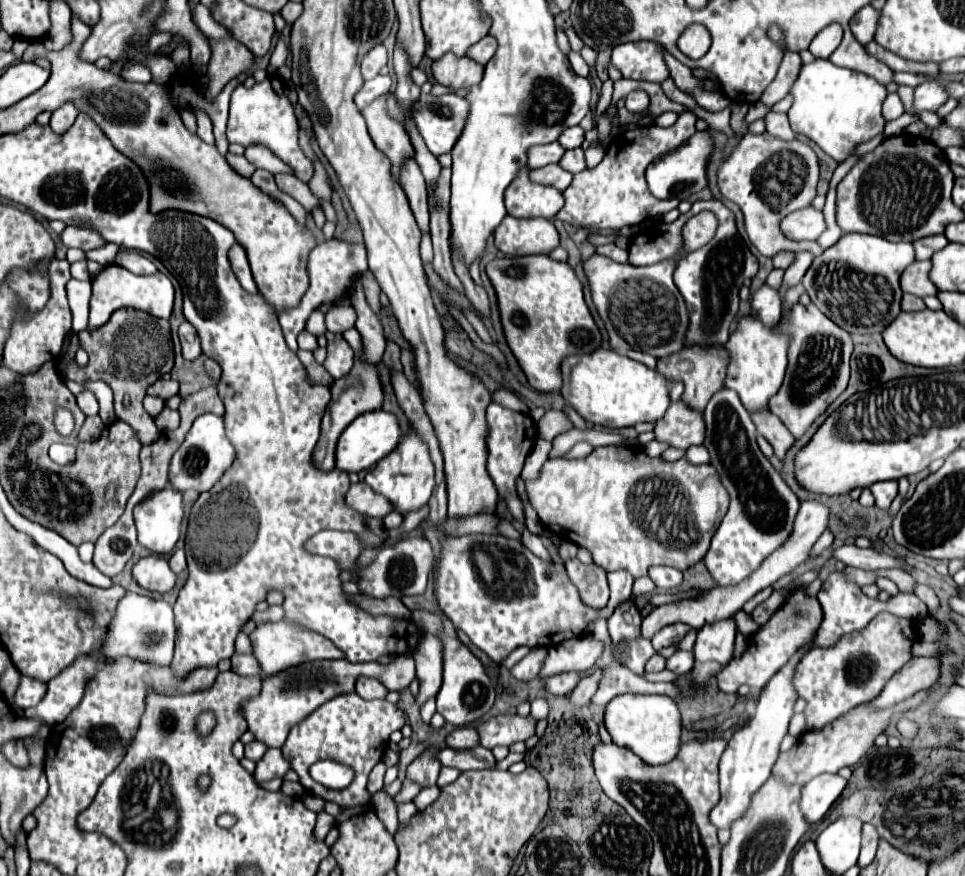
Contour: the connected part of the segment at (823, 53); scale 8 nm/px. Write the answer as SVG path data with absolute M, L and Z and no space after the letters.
M831 23L829 27L825 27L809 45L809 51L815 55L815 57L829 57L835 47L839 47L841 43L841 35L843 35L843 29L839 23Z

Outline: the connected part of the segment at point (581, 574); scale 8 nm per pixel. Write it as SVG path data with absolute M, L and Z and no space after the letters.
M575 557L575 559L565 561L565 569L567 569L571 583L577 587L581 601L587 607L601 609L607 605L607 599L609 599L609 587L607 587L607 579L605 579L607 573L601 571L601 567L597 567L593 563L583 565Z

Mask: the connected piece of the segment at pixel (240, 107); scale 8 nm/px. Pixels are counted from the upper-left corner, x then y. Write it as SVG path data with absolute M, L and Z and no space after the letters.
M267 77L265 81L255 83L253 87L245 87L243 83L237 85L237 89L231 95L227 139L229 143L239 143L243 147L253 143L261 143L269 147L281 161L285 161L295 169L295 175L301 181L309 181L313 169L311 169L311 161L305 157L305 153L299 147L299 125L293 113L293 105L285 95L285 85L283 83L279 87L275 85L279 85L275 83L275 77Z

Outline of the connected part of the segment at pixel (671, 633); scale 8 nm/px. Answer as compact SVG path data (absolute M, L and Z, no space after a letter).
M673 623L673 625L663 627L661 631L657 631L657 635L653 635L653 649L661 651L663 647L669 647L669 645L681 641L689 629L691 627L685 623Z

